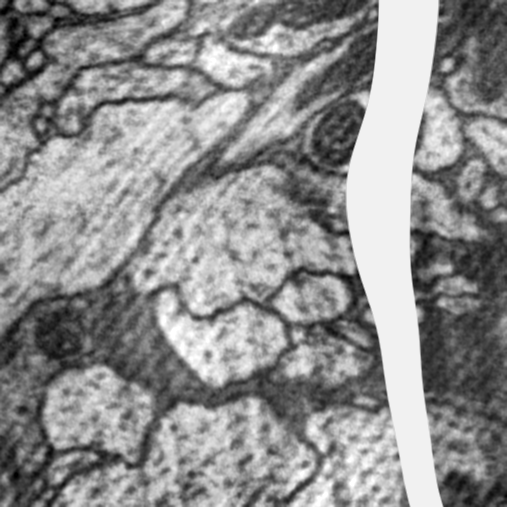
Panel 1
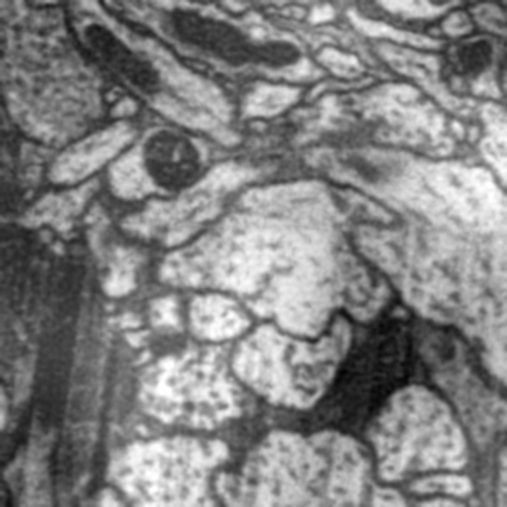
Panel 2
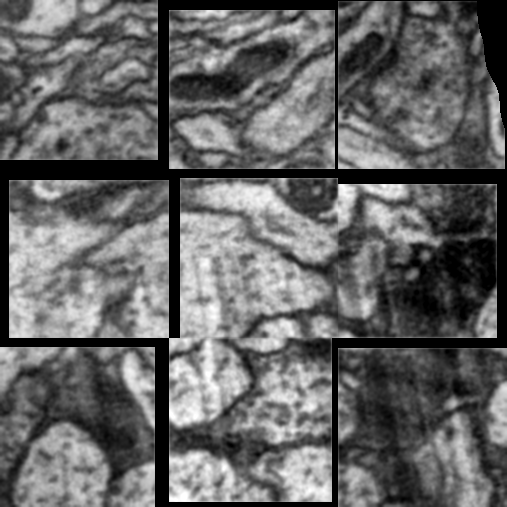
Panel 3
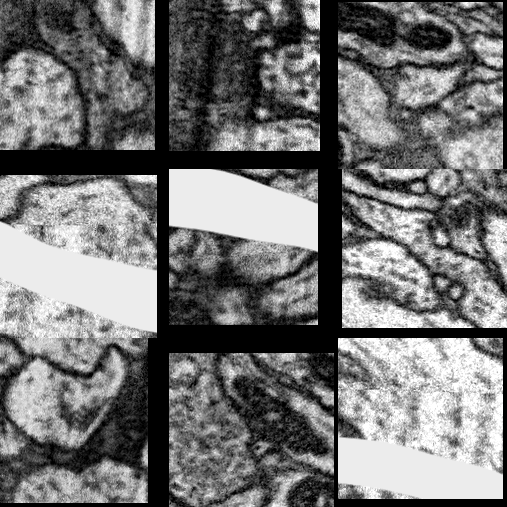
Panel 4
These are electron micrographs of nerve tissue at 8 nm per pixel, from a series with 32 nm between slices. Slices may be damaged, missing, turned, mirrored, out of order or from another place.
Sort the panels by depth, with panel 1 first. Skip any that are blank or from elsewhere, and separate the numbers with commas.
1, 4, 2, 3

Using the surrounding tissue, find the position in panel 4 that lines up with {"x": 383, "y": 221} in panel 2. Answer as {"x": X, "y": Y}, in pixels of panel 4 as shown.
{"x": 358, "y": 379}

